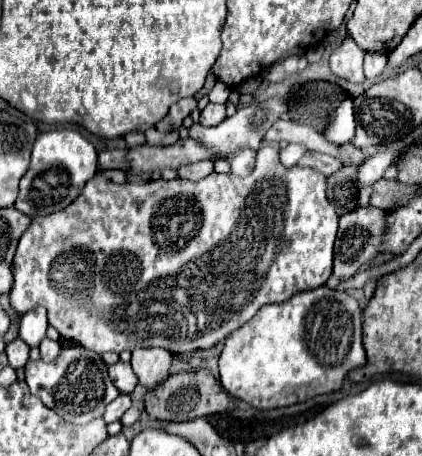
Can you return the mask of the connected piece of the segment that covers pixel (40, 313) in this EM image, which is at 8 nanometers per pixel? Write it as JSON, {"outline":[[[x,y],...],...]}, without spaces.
{"outline":[[[38,307],[34,311],[28,311],[22,315],[20,321],[20,339],[26,341],[30,347],[38,347],[40,341],[46,337],[46,309]]]}

